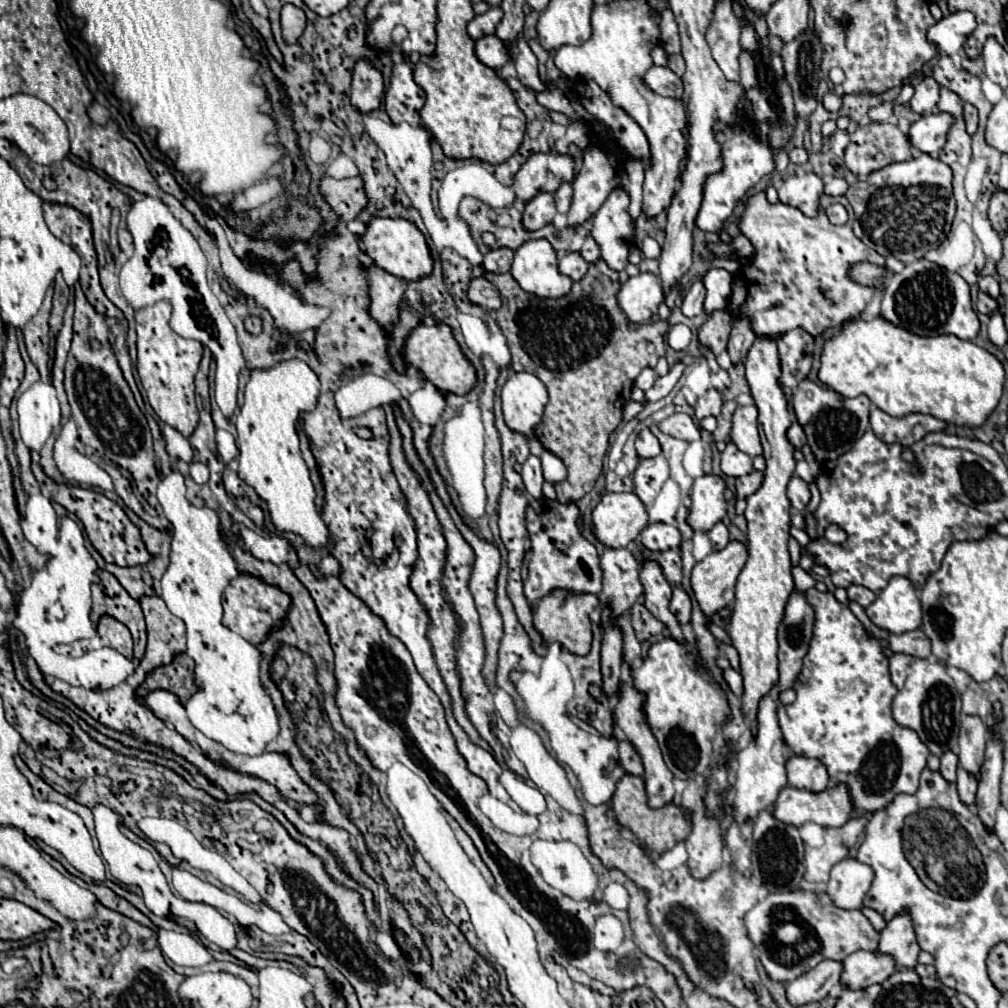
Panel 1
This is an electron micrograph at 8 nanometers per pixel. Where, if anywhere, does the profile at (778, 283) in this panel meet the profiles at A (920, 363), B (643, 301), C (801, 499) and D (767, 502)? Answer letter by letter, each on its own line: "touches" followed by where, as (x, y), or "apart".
A: touches (847, 320)
B: apart
C: apart
D: touches (766, 335)

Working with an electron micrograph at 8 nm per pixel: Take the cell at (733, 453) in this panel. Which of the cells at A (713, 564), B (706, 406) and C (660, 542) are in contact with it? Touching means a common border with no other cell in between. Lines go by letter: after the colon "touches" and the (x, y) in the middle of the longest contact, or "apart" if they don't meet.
A: apart
B: apart
C: apart

